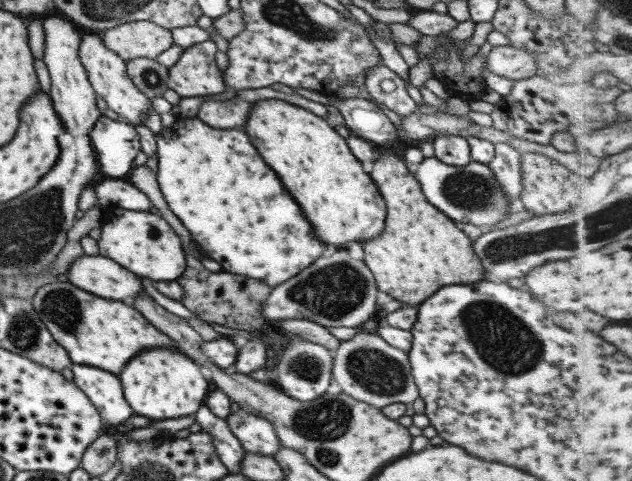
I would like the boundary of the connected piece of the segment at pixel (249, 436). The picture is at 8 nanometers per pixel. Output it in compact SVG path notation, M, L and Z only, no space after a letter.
M243 409L230 412L226 418L230 433L237 438L244 452L273 456L281 446L269 421Z

